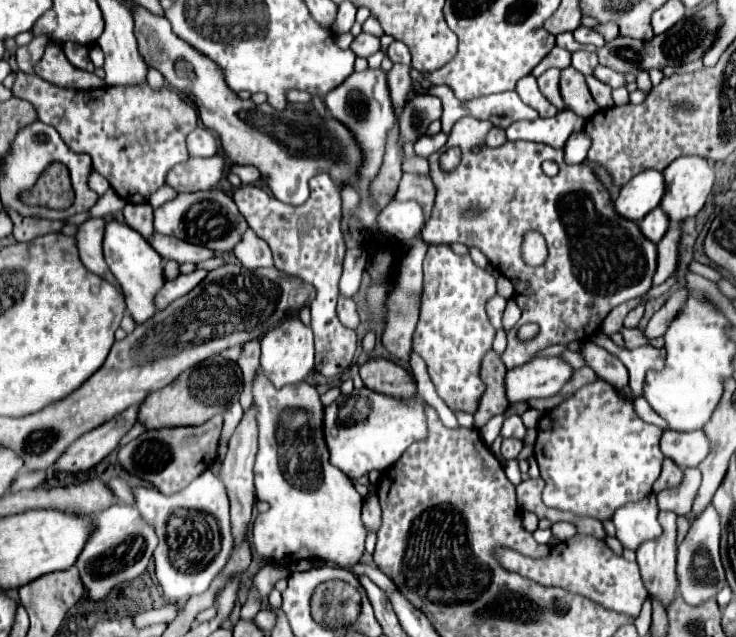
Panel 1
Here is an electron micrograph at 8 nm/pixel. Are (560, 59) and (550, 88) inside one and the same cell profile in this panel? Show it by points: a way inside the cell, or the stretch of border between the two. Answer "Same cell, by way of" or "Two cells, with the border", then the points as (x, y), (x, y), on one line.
Two cells, with the border (537, 78), (541, 77), (546, 71), (548, 71), (548, 69), (556, 68), (561, 70)

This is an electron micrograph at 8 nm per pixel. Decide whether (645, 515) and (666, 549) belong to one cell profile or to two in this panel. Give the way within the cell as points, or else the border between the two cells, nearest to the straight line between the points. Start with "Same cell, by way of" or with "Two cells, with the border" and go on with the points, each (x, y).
Two cells, with the border (636, 552), (639, 551), (639, 548), (644, 543), (660, 538), (660, 535), (663, 533), (663, 527), (658, 521), (657, 512)

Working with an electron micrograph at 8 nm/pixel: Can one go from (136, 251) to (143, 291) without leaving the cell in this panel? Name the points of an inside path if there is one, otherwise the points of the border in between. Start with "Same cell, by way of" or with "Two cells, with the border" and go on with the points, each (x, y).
Same cell, by way of (146, 290)

